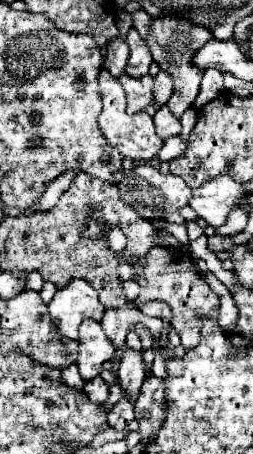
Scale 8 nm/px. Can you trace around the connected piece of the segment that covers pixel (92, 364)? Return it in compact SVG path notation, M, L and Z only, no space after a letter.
M87 319L80 324L80 352L78 352L78 370L84 380L90 380L100 374L102 364L116 356L114 342L104 334L101 323Z

